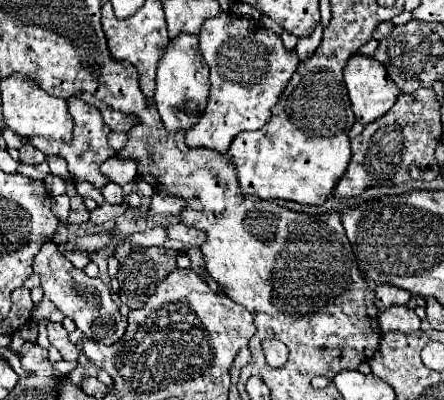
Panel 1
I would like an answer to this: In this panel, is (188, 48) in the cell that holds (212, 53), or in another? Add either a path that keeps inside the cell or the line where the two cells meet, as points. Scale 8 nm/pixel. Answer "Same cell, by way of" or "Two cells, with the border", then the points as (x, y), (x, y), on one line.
Two cells, with the border (189, 130), (199, 122), (203, 113), (205, 113), (210, 93), (210, 69), (201, 55), (198, 35)

